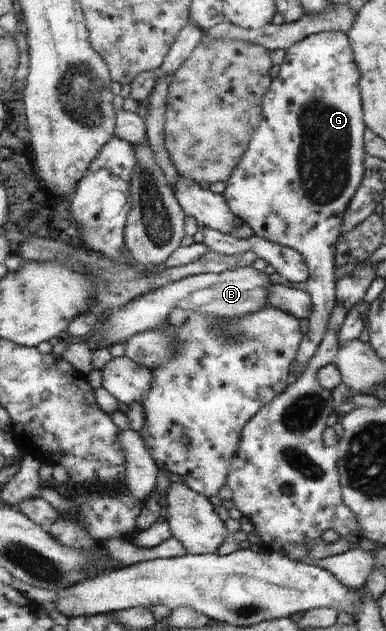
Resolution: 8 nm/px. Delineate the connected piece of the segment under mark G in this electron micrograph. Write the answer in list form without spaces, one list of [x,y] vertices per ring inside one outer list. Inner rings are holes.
[[[330,30],[327,32],[320,32],[302,40],[296,42],[292,48],[288,48],[285,51],[285,58],[280,65],[280,71],[278,76],[272,80],[270,84],[269,92],[266,92],[264,96],[264,103],[262,104],[262,122],[258,124],[258,131],[254,134],[254,138],[248,146],[248,150],[244,152],[240,164],[234,168],[232,176],[227,181],[227,187],[223,192],[223,196],[226,198],[226,202],[234,215],[240,218],[245,225],[248,225],[254,230],[255,235],[281,246],[286,246],[295,249],[307,262],[308,269],[310,270],[310,278],[307,281],[307,292],[312,296],[312,302],[314,302],[314,308],[312,308],[312,314],[308,319],[309,331],[305,334],[305,339],[300,346],[297,359],[298,369],[306,368],[310,364],[310,360],[313,360],[318,352],[318,348],[322,345],[324,336],[326,335],[326,328],[328,328],[328,322],[330,322],[330,310],[334,308],[334,302],[336,301],[336,281],[334,276],[336,275],[334,265],[334,252],[336,251],[334,244],[341,236],[342,228],[342,216],[345,215],[346,208],[349,207],[350,200],[353,199],[354,192],[361,186],[361,181],[365,176],[365,161],[364,156],[364,144],[363,133],[366,130],[362,121],[362,108],[358,89],[358,80],[360,72],[356,68],[356,62],[352,60],[352,50],[350,50],[350,42],[344,32]]]

